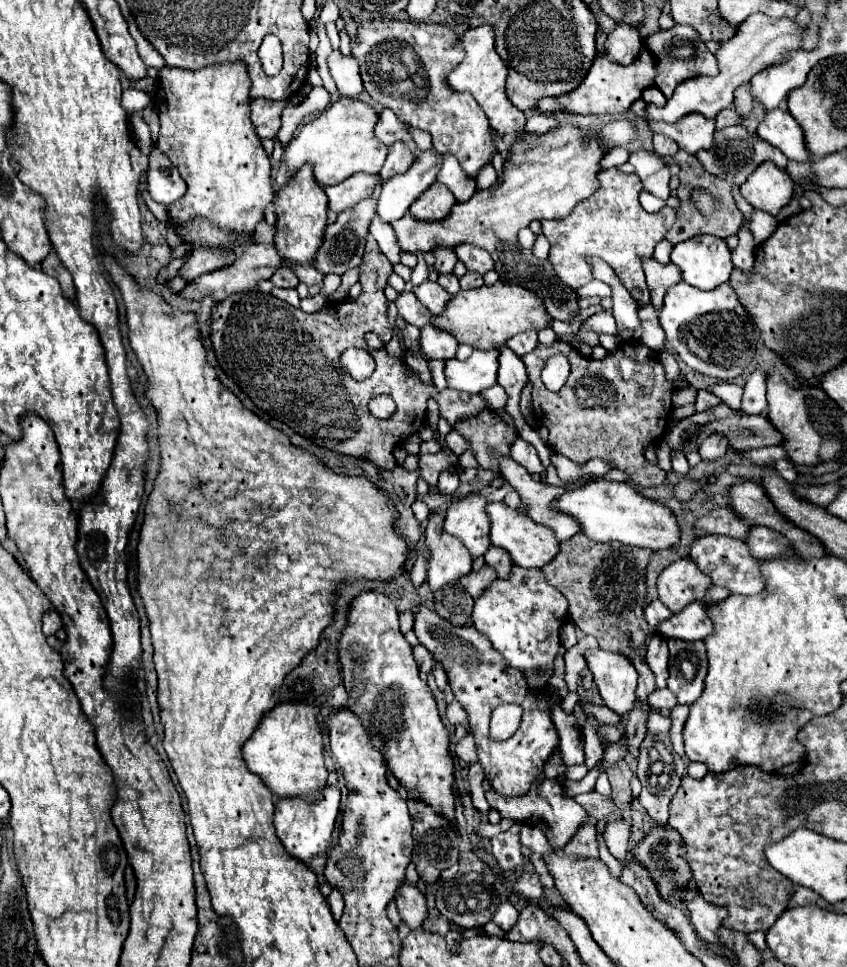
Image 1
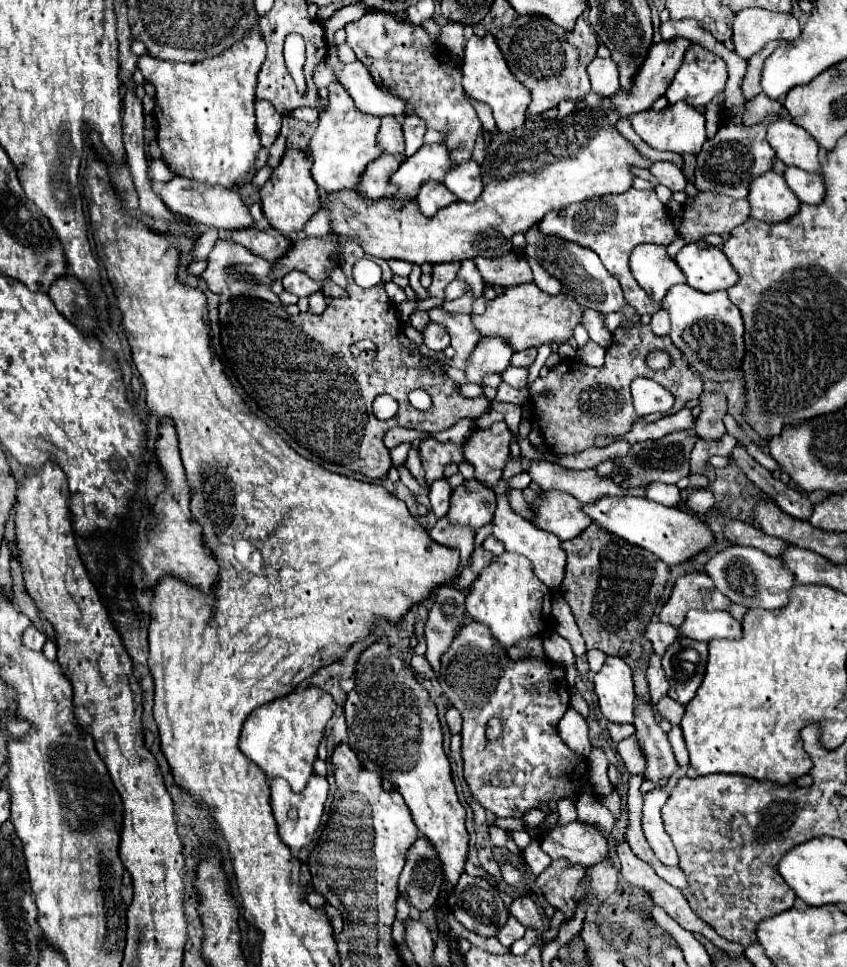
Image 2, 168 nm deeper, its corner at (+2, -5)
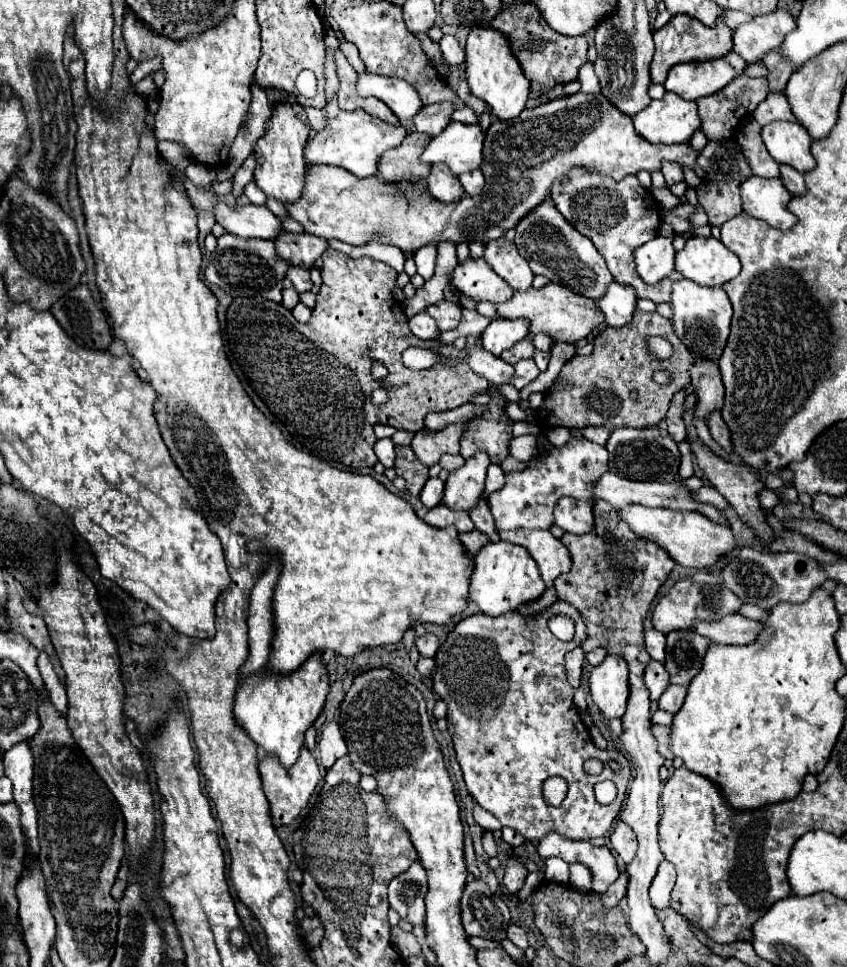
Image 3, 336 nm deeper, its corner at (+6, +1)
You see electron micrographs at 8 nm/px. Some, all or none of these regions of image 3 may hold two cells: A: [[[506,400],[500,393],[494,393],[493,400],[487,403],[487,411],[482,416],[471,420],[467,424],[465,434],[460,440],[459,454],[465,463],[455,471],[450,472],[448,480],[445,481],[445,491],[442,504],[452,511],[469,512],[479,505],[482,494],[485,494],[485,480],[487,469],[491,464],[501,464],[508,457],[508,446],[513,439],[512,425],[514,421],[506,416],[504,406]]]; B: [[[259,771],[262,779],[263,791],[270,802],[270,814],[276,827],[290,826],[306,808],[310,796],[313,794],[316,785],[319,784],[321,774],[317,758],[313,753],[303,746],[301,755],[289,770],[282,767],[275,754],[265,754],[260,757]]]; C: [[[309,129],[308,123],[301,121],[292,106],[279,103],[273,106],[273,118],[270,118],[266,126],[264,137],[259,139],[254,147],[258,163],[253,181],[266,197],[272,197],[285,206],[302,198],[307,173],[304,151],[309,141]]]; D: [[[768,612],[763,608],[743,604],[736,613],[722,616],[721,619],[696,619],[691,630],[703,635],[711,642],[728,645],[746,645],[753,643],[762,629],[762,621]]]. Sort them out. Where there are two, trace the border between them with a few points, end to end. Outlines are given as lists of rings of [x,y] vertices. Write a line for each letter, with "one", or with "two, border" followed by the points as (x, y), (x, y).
A: two, border (465, 460), (476, 453), (484, 452), (491, 463)
B: one
C: one
D: two, border (736, 612), (748, 618), (761, 621)

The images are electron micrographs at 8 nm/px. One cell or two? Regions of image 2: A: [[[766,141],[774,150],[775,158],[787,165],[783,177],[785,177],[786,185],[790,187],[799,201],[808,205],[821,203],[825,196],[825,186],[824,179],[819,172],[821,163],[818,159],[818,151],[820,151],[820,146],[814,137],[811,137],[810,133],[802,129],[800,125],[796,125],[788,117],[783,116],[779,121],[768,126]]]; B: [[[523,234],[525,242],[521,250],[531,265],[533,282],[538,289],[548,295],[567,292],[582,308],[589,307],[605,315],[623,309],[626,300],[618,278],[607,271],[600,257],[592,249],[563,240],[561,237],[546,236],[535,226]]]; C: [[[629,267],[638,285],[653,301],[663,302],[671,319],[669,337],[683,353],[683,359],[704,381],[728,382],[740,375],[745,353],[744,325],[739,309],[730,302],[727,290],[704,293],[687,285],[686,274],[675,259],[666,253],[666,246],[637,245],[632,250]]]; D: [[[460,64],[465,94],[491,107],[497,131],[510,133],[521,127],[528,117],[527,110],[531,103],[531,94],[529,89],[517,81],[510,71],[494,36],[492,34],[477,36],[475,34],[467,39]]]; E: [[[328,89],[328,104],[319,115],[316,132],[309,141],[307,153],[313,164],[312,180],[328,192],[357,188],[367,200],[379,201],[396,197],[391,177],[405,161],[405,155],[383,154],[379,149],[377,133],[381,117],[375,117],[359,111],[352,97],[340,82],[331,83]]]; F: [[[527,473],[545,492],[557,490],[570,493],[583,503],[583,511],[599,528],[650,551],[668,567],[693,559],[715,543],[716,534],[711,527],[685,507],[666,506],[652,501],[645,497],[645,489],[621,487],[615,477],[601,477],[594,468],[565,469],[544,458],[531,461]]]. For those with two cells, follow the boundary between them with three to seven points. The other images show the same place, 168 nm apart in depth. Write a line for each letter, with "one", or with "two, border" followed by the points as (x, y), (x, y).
A: two, border (787, 166), (795, 165), (809, 172), (818, 172)
B: two, border (527, 258), (530, 257), (535, 260), (554, 276), (565, 291)
C: two, border (686, 284), (674, 284), (665, 293), (663, 301)
D: one
E: two, border (382, 154), (366, 166), (355, 187)
F: two, border (644, 497), (608, 495), (602, 496), (592, 503), (583, 504)

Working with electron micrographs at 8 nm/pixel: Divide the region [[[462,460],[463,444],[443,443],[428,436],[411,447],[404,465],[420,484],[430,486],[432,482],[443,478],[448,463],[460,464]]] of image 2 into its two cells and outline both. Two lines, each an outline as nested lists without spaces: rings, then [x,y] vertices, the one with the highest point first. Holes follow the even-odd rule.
[[[428,436],[416,445],[420,454],[420,462],[425,476],[425,484],[443,478],[445,466],[448,463],[460,464],[463,460],[463,444],[440,442]]]
[[[416,445],[411,447],[404,465],[406,466],[406,469],[414,475],[415,479],[417,479],[420,484],[425,485],[425,476],[420,462],[420,454]]]

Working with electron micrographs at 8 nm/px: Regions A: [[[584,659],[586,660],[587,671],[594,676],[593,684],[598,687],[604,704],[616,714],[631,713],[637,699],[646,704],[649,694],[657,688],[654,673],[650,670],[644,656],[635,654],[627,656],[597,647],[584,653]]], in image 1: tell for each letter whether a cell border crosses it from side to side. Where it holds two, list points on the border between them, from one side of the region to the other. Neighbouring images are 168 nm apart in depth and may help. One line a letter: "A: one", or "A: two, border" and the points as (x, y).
A: two, border (628, 656), (638, 676), (634, 691), (634, 695), (637, 698)

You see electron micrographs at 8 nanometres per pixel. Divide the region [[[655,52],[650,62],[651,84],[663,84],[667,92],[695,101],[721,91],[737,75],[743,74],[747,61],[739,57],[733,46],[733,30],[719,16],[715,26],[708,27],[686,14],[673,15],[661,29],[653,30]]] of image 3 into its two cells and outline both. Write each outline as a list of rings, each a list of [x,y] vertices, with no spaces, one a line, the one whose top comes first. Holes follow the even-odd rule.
[[[686,14],[673,15],[661,29],[653,30],[655,52],[650,62],[649,73],[651,84],[666,82],[668,72],[677,63],[717,59],[732,50],[733,30],[725,24],[723,16],[719,16],[715,26],[708,27],[694,17]]]
[[[734,50],[717,59],[677,63],[668,72],[663,83],[667,92],[676,93],[682,99],[695,101],[700,97],[721,91],[737,75],[743,74],[747,61]]]

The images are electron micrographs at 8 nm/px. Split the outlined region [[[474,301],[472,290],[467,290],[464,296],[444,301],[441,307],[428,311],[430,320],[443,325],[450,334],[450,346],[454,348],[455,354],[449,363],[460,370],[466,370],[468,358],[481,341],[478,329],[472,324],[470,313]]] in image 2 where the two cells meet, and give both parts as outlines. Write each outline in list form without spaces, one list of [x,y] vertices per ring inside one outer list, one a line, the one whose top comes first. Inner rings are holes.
[[[467,290],[467,293],[459,297],[458,299],[452,301],[444,301],[442,303],[441,309],[446,312],[453,313],[470,313],[475,299],[472,296],[472,290]]]
[[[438,306],[430,309],[428,314],[430,320],[443,325],[450,334],[450,346],[454,348],[455,354],[449,363],[460,370],[466,370],[468,358],[481,341],[478,329],[472,324],[471,313],[446,312]]]

